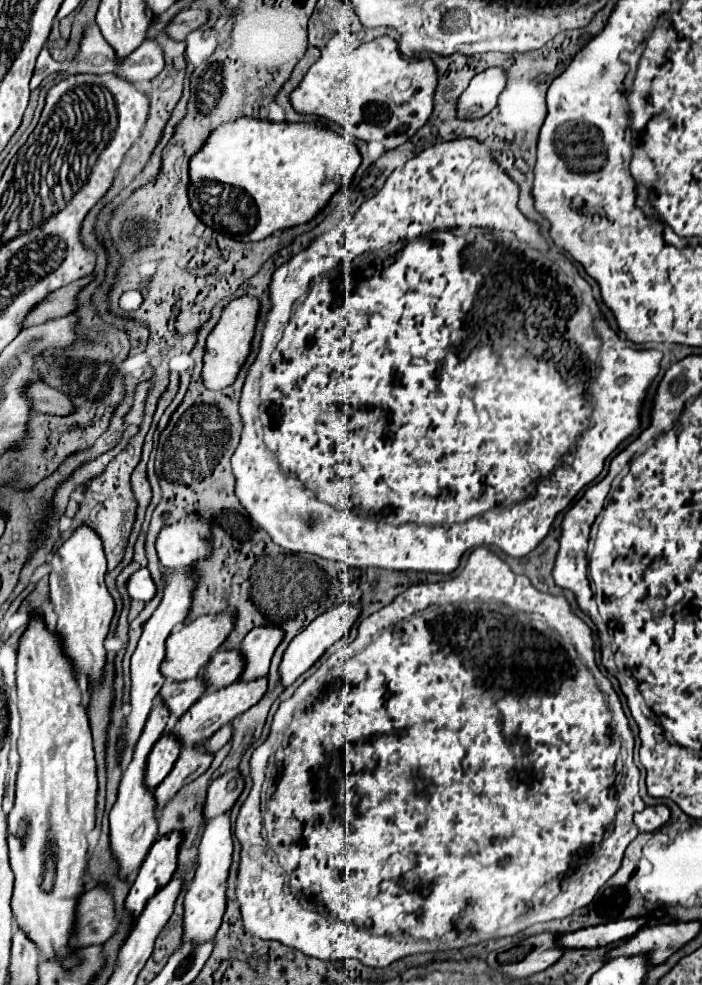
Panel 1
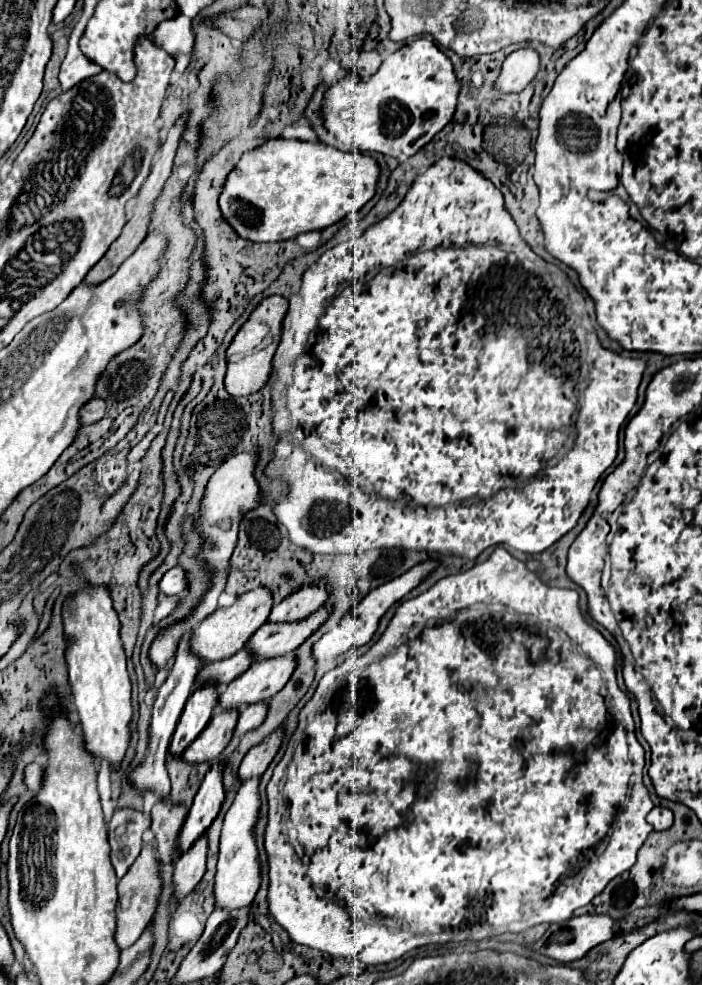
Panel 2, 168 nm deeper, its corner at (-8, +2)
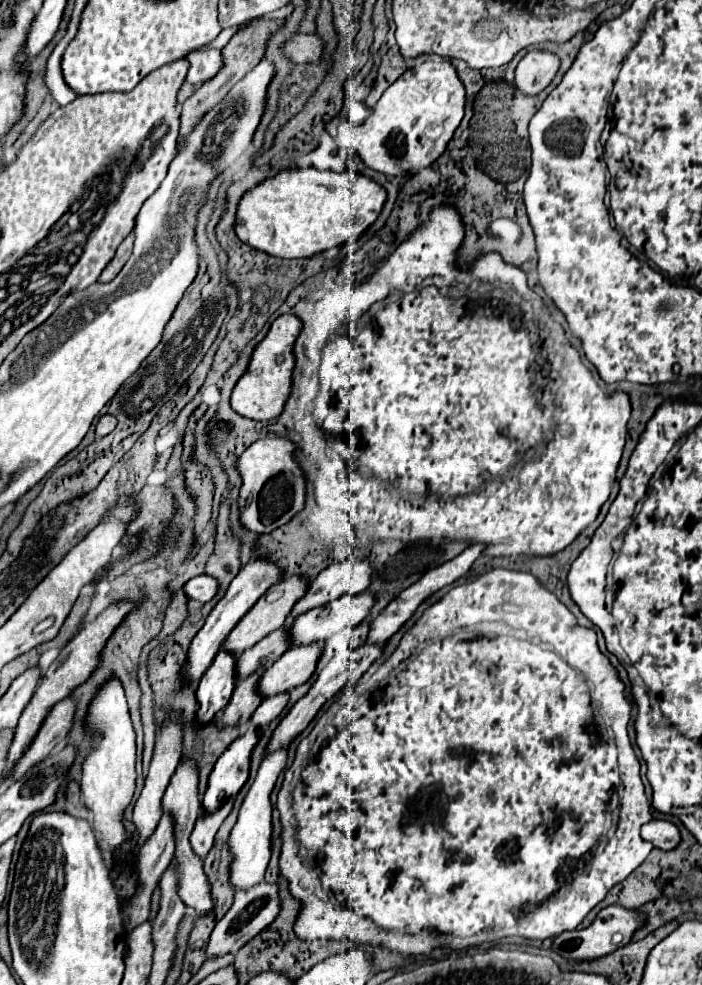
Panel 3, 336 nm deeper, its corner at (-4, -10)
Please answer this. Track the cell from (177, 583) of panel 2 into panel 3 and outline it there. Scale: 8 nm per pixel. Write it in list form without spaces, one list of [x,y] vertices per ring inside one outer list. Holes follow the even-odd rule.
[[[202,574],[202,576],[196,576],[192,578],[188,584],[186,584],[186,594],[192,598],[192,600],[200,600],[200,602],[210,602],[216,592],[218,592],[220,584],[216,578],[208,576],[208,574]]]

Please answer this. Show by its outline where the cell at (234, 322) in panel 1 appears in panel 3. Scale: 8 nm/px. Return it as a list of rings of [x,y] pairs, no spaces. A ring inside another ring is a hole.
[[[294,314],[278,316],[272,322],[270,332],[256,346],[246,374],[238,380],[238,384],[232,392],[230,404],[240,416],[246,416],[252,420],[272,420],[282,414],[284,404],[286,404],[290,390],[292,390],[292,370],[296,364],[294,342],[300,332],[302,332],[302,320]]]

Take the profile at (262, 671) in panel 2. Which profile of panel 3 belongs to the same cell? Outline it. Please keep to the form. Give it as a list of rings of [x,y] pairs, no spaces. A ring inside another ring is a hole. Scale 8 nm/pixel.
[[[324,642],[292,646],[290,650],[286,650],[272,666],[264,670],[258,686],[260,694],[264,698],[270,698],[274,694],[304,684],[314,674],[322,650],[324,650]]]

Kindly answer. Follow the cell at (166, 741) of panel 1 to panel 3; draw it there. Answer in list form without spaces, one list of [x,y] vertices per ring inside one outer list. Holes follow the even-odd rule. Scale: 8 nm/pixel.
[[[220,650],[208,672],[200,678],[196,698],[198,698],[198,714],[196,722],[210,722],[216,712],[220,712],[236,686],[236,656],[232,652]],[[228,672],[228,674],[226,674]]]

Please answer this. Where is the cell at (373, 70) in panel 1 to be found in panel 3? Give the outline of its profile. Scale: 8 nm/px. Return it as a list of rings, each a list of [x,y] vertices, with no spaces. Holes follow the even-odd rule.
[[[426,60],[424,64],[408,70],[382,94],[382,98],[372,110],[370,122],[358,126],[356,130],[342,132],[340,144],[354,148],[360,154],[362,162],[376,172],[390,176],[414,176],[418,170],[428,168],[442,156],[444,148],[448,146],[464,118],[464,102],[466,102],[464,84],[458,78],[456,68],[450,64],[450,60]]]

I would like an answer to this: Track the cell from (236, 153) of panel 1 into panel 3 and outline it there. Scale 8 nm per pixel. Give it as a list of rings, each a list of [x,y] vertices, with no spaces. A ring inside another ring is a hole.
[[[316,168],[282,170],[244,194],[238,204],[236,234],[242,242],[278,258],[312,258],[328,248],[354,244],[380,216],[386,202],[386,190],[374,180],[352,172],[322,172]]]

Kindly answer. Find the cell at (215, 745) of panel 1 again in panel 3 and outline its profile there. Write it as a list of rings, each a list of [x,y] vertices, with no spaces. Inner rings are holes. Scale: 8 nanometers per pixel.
[[[280,692],[280,694],[276,694],[276,696],[266,698],[266,700],[258,706],[258,710],[254,712],[254,716],[252,716],[252,726],[264,728],[266,724],[270,724],[270,722],[286,708],[286,704],[288,704],[288,692]]]

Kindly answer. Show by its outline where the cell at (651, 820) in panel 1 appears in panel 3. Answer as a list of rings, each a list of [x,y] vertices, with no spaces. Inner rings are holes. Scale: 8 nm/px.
[[[650,820],[648,824],[642,826],[642,838],[646,842],[652,842],[654,848],[672,850],[680,842],[680,832],[668,820]]]

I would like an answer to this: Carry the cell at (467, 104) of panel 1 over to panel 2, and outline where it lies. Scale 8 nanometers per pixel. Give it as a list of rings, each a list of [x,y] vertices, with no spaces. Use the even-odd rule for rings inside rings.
[[[532,48],[514,50],[512,54],[506,56],[500,76],[494,82],[494,90],[504,94],[522,92],[530,84],[530,80],[536,76],[538,68],[540,68],[540,60],[536,50]]]

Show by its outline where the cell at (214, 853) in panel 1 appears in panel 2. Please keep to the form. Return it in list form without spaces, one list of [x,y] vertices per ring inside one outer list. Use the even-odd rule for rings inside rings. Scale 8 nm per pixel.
[[[246,780],[240,786],[222,824],[218,870],[214,876],[214,900],[216,900],[216,908],[220,910],[238,910],[238,908],[250,906],[260,888],[258,850],[256,850],[254,836],[252,836],[252,828],[258,818],[258,808],[260,808],[258,780]]]

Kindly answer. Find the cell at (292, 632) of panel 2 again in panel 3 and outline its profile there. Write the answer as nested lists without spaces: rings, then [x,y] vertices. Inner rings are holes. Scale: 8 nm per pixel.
[[[364,590],[356,596],[340,596],[320,608],[312,608],[300,614],[290,624],[292,644],[322,642],[340,630],[356,628],[376,604],[378,594]]]

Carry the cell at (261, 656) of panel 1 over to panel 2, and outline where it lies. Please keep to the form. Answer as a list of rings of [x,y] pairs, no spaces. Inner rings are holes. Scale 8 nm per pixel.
[[[310,584],[306,588],[300,588],[286,600],[282,600],[278,606],[274,606],[268,620],[276,620],[276,622],[304,620],[304,616],[310,616],[312,612],[316,612],[316,608],[320,608],[326,602],[326,598],[328,598],[328,592],[322,586]]]

